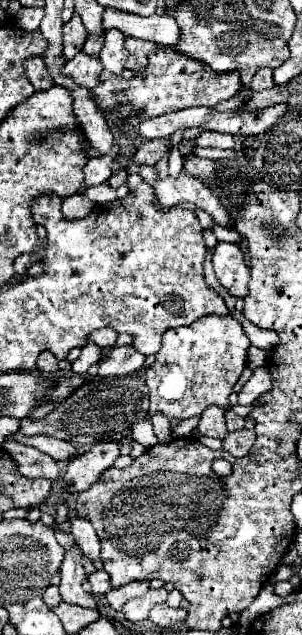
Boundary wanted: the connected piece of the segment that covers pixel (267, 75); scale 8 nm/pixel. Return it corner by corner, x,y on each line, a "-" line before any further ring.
261,67
257,73
255,73
255,77
253,77
253,81
251,81
251,89
253,91
263,91
265,87
273,87
275,83
273,83
273,71
269,69
269,67

